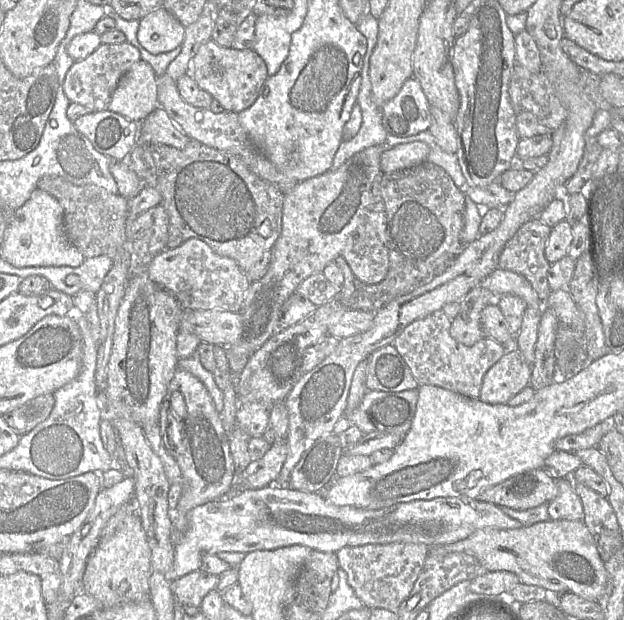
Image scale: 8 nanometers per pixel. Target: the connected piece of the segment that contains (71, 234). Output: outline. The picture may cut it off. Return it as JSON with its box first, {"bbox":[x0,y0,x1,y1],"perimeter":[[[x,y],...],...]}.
{"bbox":[37,175,128,260],"perimeter":[[[47,175],[37,188],[52,195],[63,208],[64,232],[69,242],[85,259],[106,255],[114,260],[124,250],[128,220],[128,200],[119,193],[112,194],[96,185],[76,185],[59,177]]]}

